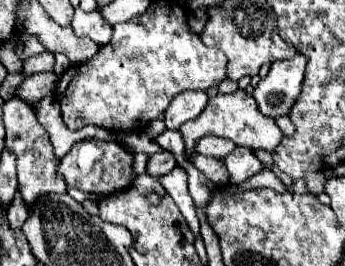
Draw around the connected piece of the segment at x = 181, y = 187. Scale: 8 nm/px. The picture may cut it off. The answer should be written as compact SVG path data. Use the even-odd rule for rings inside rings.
M176 167L172 173L168 173L164 177L158 177L158 181L164 185L168 195L176 201L176 205L182 211L182 215L184 215L188 227L192 229L192 233L196 237L200 237L200 219L196 215L194 201L188 193L188 175L186 175L186 171L182 167Z

